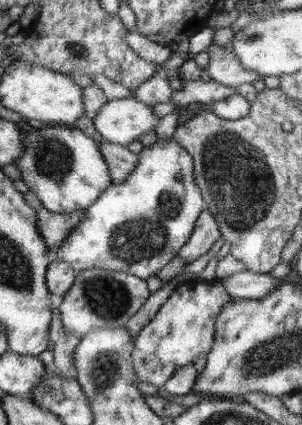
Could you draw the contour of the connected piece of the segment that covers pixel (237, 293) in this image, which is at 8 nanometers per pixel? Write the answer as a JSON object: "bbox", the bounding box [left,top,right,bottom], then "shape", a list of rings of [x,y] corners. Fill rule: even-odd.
{"bbox":[221,270,282,299],"shape":[[[249,270],[221,279],[231,297],[257,299],[271,294],[281,286],[282,280],[269,273],[253,273]]]}

